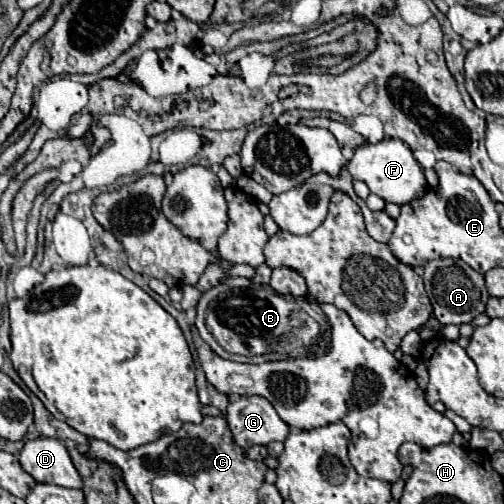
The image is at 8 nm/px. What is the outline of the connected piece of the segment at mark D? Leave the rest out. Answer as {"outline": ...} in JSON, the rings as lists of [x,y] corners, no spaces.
{"outline":[[[34,438],[20,450],[20,466],[36,480],[62,488],[82,488],[82,478],[76,472],[68,448],[56,438]]]}

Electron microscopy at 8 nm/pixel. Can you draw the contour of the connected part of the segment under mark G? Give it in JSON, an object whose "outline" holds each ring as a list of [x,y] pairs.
{"outline":[[[258,396],[230,398],[226,422],[232,430],[234,442],[242,448],[250,448],[254,444],[266,446],[274,440],[286,440],[288,436],[288,426],[280,420],[272,404]]]}

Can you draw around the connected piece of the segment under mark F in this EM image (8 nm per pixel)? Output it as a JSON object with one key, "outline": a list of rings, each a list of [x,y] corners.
{"outline":[[[384,138],[378,144],[364,144],[356,148],[354,158],[348,162],[348,170],[354,180],[366,182],[370,192],[380,196],[384,202],[404,204],[404,202],[424,196],[428,190],[422,166],[412,156],[412,150],[398,138]]]}

